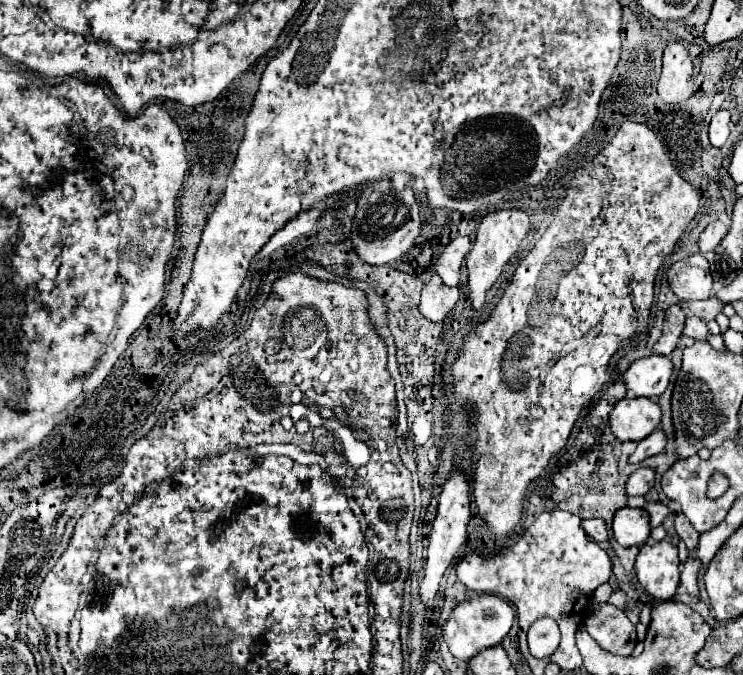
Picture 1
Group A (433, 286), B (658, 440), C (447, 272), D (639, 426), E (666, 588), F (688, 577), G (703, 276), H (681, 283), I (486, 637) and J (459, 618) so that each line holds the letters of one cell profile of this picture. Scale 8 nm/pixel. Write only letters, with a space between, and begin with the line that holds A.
A
B
C
D
E
F
G H
I J

